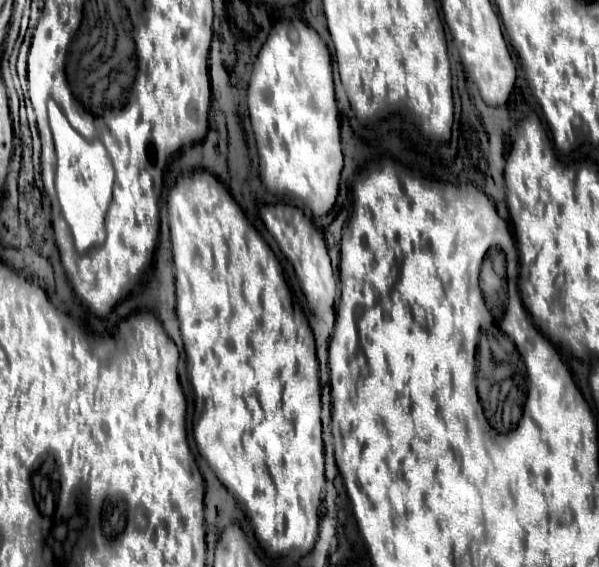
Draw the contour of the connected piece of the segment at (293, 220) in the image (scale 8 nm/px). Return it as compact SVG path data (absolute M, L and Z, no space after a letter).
M284 204L262 206L260 212L262 212L262 220L264 220L268 232L278 242L282 254L290 260L310 312L314 316L320 316L326 308L334 308L334 302L338 298L338 278L332 272L330 256L328 256L322 232L318 232L312 226L312 222L302 214L302 210L298 210L294 206L284 206Z

